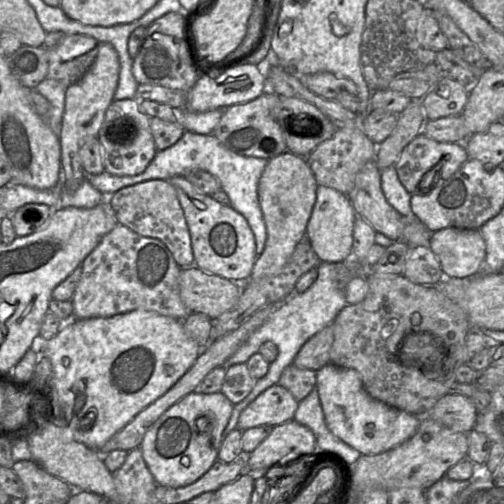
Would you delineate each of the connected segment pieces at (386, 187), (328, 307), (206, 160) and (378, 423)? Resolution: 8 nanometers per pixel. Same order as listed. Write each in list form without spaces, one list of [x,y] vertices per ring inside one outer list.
[[[390,166],[380,170],[381,188],[388,203],[405,219],[418,219],[411,210],[411,195],[399,181],[396,169]]]
[[[321,262],[317,270],[318,275],[315,282],[305,292],[293,293],[288,299],[277,305],[266,321],[226,361],[225,368],[232,364],[246,363],[251,355],[259,352],[260,346],[266,341],[272,341],[278,348],[278,356],[270,363],[268,372],[255,381],[254,387],[242,401],[233,405],[230,419],[223,431],[223,438],[229,432],[238,428],[240,413],[249,403],[267,388],[278,384],[283,370],[293,364],[297,353],[304,343],[317,332],[332,324],[338,313],[348,305],[344,291],[339,286],[339,281],[336,280],[336,263]]]
[[[185,131],[182,137],[172,146],[157,151],[154,158],[144,171],[133,176],[117,176],[106,171],[100,174],[86,174],[92,186],[105,197],[110,196],[121,188],[136,183],[152,180],[169,180],[175,176],[185,176],[191,170],[204,170],[214,175],[220,182],[221,189],[228,195],[230,206],[241,213],[253,231],[256,243],[256,254],[259,256],[264,250],[267,231],[258,199],[258,183],[269,159],[237,154],[226,148],[214,134],[198,134]]]
[[[328,363],[316,371],[316,386],[327,427],[362,455],[375,455],[395,448],[410,439],[419,428],[421,416],[394,408],[371,397],[364,388],[361,375],[352,368]]]

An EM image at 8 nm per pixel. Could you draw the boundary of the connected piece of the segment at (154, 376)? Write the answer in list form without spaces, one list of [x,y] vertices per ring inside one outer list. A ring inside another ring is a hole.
[[[135,309],[111,317],[72,318],[63,325],[53,338],[45,342],[45,354],[50,358],[53,367],[52,388],[55,418],[57,420],[61,418],[66,420],[67,427],[70,427],[76,441],[101,451],[115,433],[125,427],[145,407],[166,393],[190,369],[202,349],[201,345],[185,331],[181,320],[149,310]],[[86,417],[94,419],[89,429],[84,429],[84,419]]]

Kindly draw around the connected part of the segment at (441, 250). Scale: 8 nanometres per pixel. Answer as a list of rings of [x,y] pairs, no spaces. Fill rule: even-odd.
[[[444,228],[433,232],[429,248],[440,263],[443,276],[450,278],[477,275],[486,256],[479,229]]]

